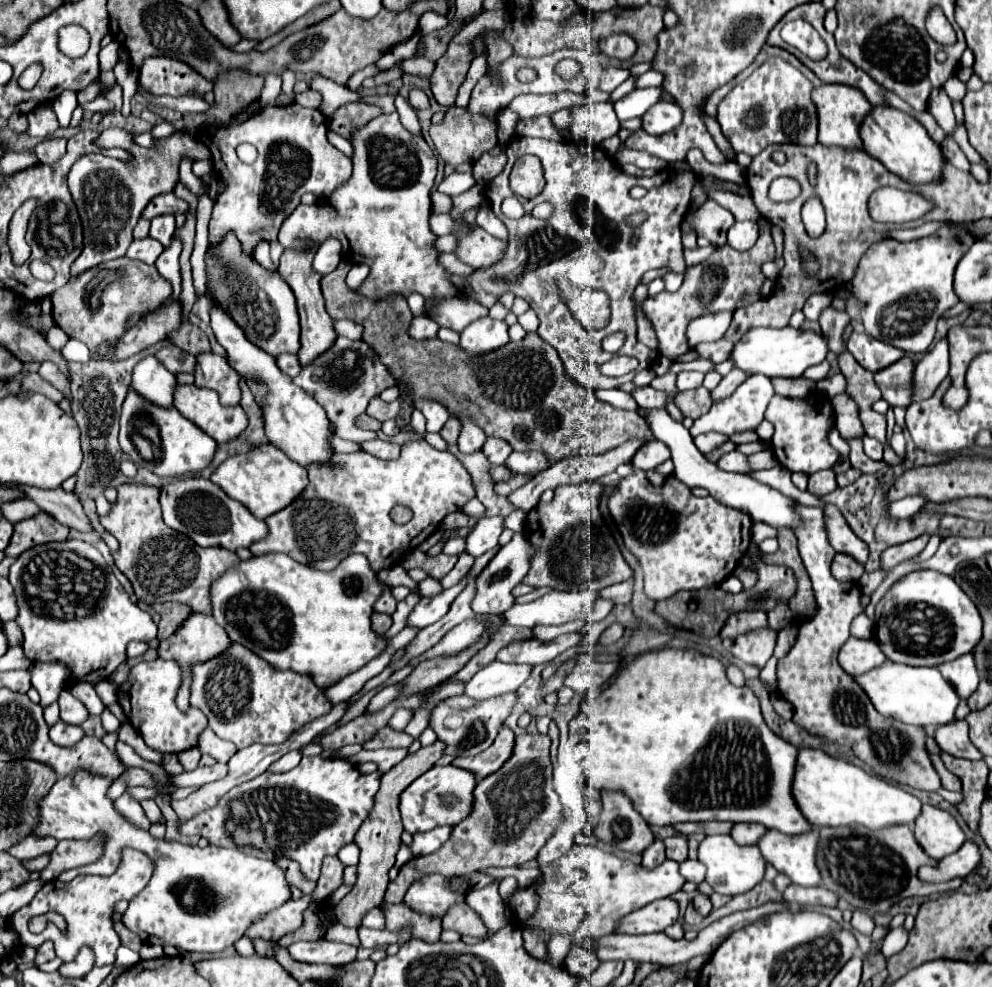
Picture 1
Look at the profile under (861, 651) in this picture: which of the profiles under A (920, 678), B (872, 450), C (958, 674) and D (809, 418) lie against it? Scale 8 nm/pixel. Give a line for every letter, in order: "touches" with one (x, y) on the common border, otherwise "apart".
A: touches (870, 669)
B: apart
C: apart
D: apart

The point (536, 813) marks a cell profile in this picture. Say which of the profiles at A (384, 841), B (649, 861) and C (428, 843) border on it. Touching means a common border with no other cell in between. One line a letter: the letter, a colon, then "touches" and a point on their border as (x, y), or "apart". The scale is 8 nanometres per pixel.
A: touches (385, 890)
B: apart
C: touches (437, 848)

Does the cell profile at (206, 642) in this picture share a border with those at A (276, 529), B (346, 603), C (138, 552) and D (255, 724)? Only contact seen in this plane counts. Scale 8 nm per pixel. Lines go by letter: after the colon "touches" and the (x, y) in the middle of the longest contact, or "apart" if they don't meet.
A: apart
B: touches (222, 628)
C: touches (201, 612)
D: touches (200, 663)

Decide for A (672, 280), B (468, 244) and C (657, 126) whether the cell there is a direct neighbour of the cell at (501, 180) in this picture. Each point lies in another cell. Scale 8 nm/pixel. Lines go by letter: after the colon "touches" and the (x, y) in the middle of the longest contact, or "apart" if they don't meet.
A: touches (675, 272)
B: touches (494, 263)
C: apart

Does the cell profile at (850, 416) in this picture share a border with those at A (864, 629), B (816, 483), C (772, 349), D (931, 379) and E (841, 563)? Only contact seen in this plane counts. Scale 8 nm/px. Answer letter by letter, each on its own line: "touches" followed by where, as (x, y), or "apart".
A: apart
B: apart
C: apart
D: apart
E: apart

